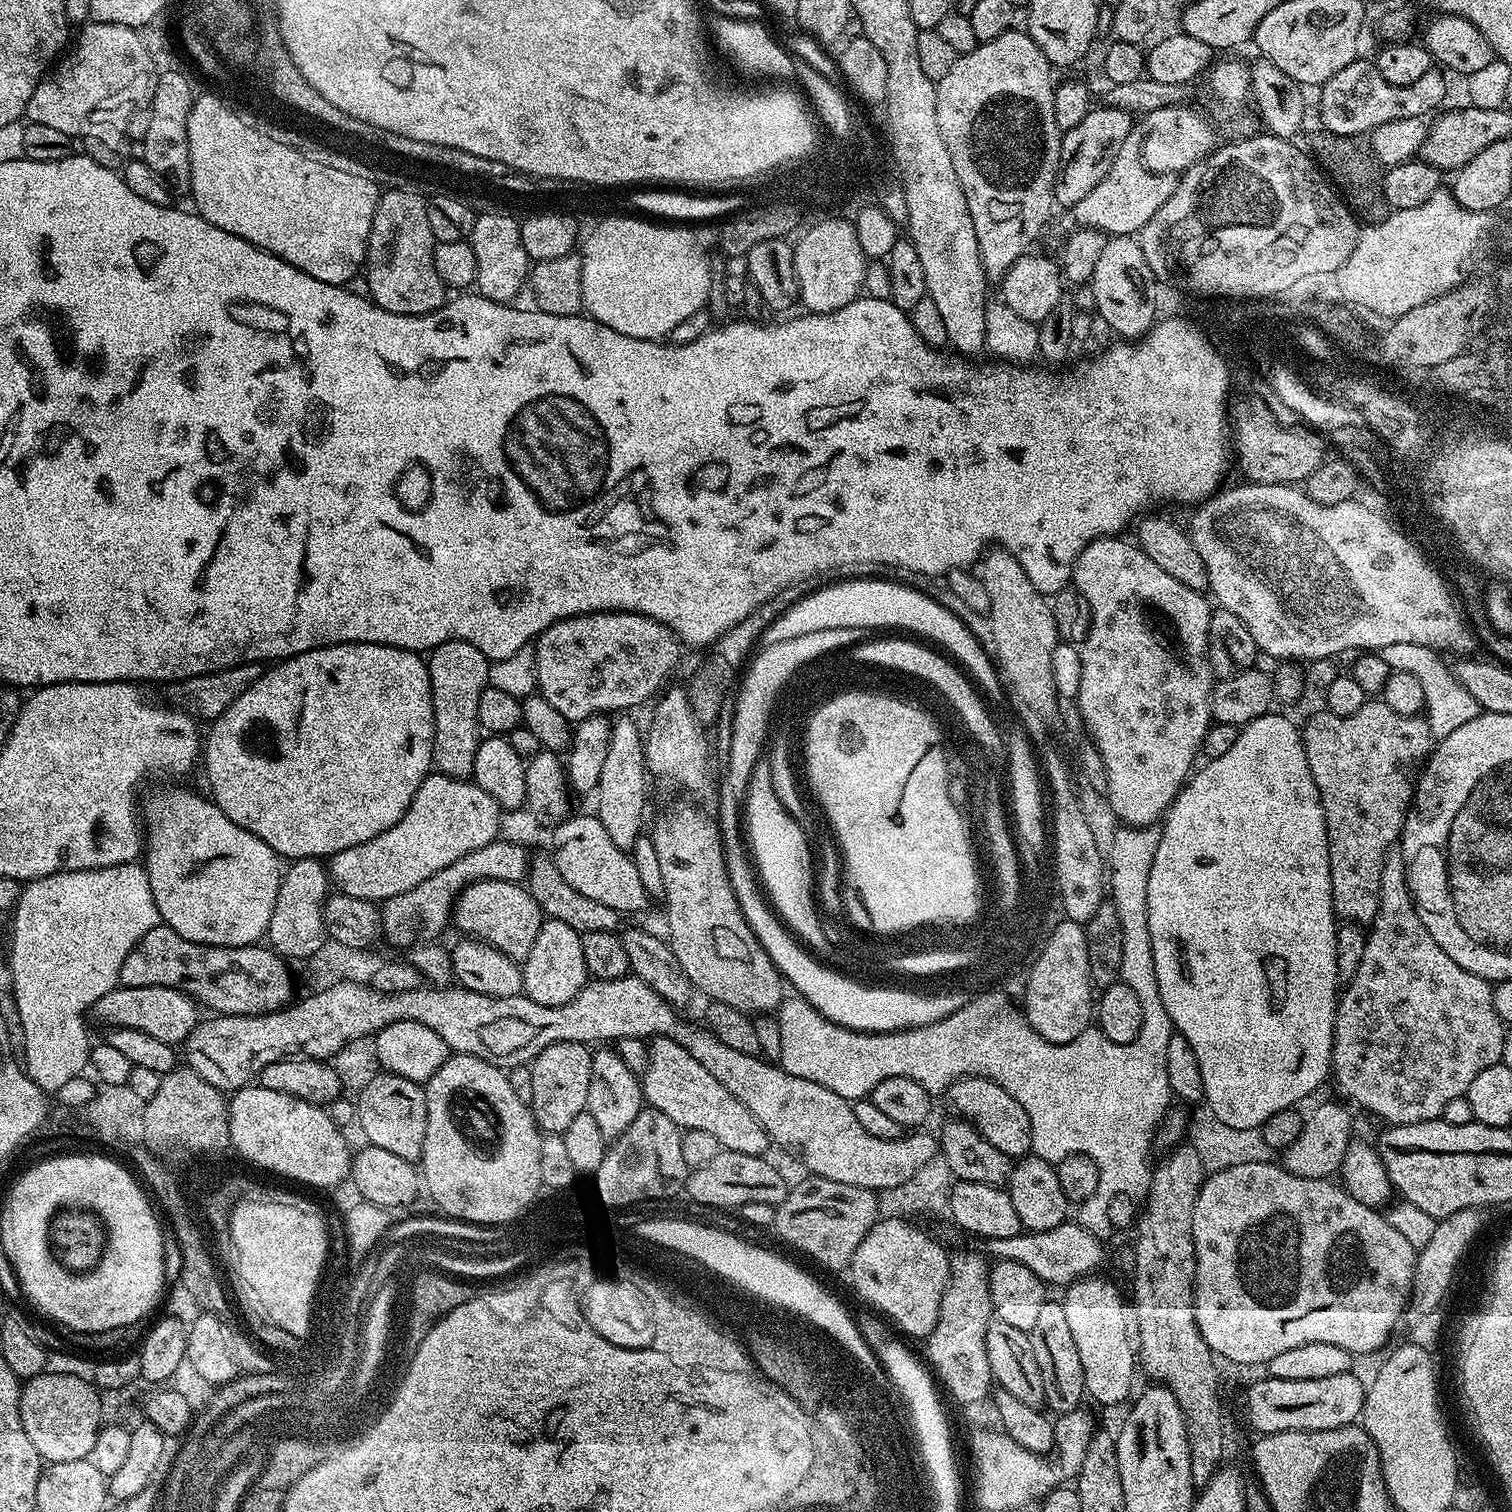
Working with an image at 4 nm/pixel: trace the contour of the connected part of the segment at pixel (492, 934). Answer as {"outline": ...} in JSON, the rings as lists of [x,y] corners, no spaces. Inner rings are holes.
{"outline":[[[478,880],[457,896],[454,905],[454,924],[464,931],[461,933],[465,937],[482,940],[517,962],[522,962],[530,954],[541,923],[540,907],[527,887],[505,880]]]}

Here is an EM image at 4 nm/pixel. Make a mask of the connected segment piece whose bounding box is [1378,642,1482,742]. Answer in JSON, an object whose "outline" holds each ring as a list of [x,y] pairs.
{"outline":[[[1398,642],[1394,646],[1379,649],[1378,654],[1391,671],[1405,672],[1418,678],[1418,683],[1422,686],[1423,693],[1426,694],[1423,715],[1430,726],[1433,741],[1445,740],[1447,736],[1454,734],[1454,730],[1458,730],[1458,726],[1466,726],[1466,722],[1470,722],[1475,716],[1480,715],[1482,710],[1478,706],[1478,702],[1474,702],[1470,690],[1466,690],[1466,686],[1462,686],[1462,682],[1458,682],[1455,671],[1449,665],[1447,668],[1436,657],[1439,655],[1433,649],[1418,646],[1414,642]]]}

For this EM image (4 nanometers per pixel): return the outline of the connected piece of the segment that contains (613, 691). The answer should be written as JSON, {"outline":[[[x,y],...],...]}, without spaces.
{"outline":[[[590,612],[554,622],[536,637],[534,651],[535,691],[546,698],[562,718],[575,722],[597,714],[612,714],[615,708],[636,708],[648,699],[651,701],[665,687],[664,679],[675,673],[682,655],[682,641],[652,616],[637,612]]]}

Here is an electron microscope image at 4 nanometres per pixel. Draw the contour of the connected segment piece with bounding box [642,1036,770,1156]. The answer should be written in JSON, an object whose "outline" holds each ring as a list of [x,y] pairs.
{"outline":[[[653,1036],[647,1047],[648,1065],[642,1075],[642,1087],[644,1099],[651,1107],[666,1114],[666,1118],[670,1118],[670,1122],[682,1130],[693,1128],[696,1132],[713,1136],[721,1149],[751,1156],[764,1156],[767,1153],[767,1148],[770,1148],[768,1132],[760,1125],[758,1118],[754,1118],[754,1114],[750,1114],[750,1110],[746,1110],[746,1106],[742,1106],[742,1102],[738,1102],[738,1098],[734,1098],[734,1094],[730,1094],[730,1090],[726,1090],[726,1086],[722,1086],[722,1082],[718,1082],[718,1078],[714,1078],[706,1066],[702,1066],[702,1062],[698,1062],[669,1036]]]}

